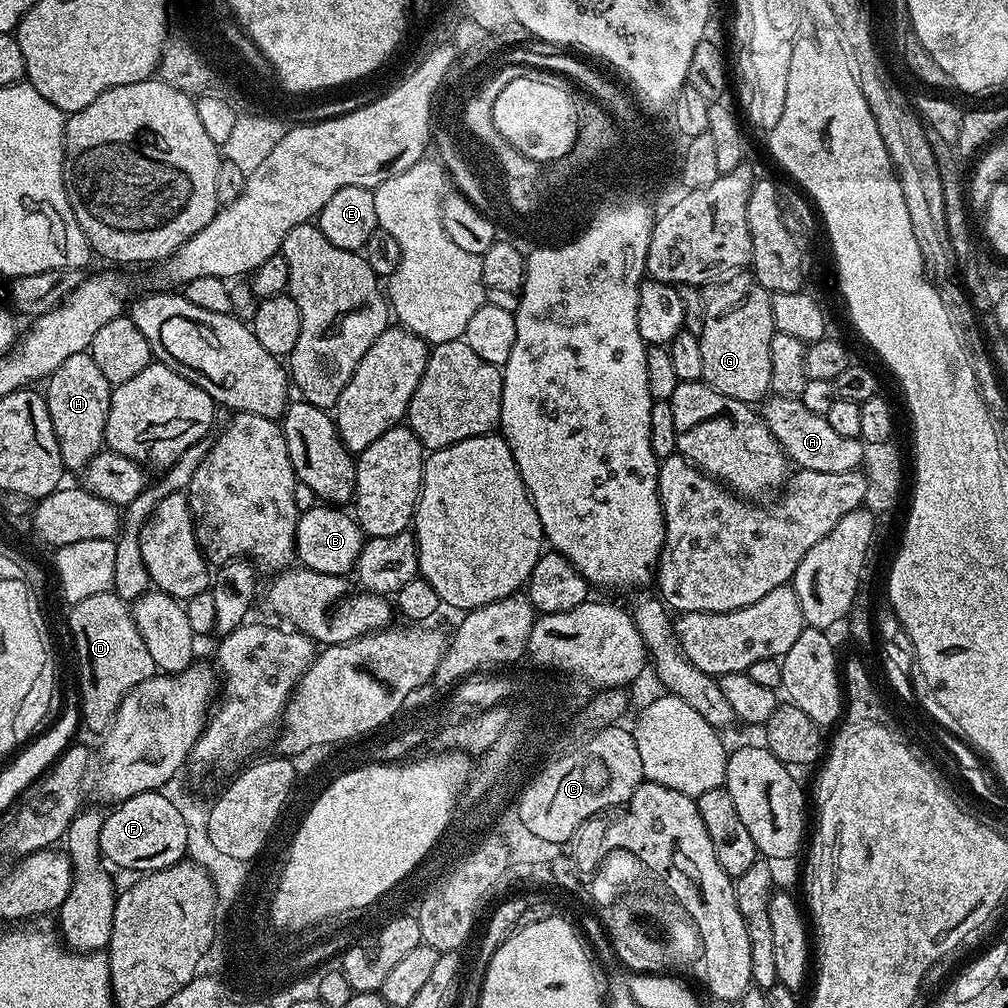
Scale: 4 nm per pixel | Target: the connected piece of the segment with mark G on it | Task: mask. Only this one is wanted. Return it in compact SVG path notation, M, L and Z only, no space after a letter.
M733 274L711 285L704 292L704 329L699 334L703 383L749 406L763 401L772 387L770 342L776 332L771 295L751 275Z

